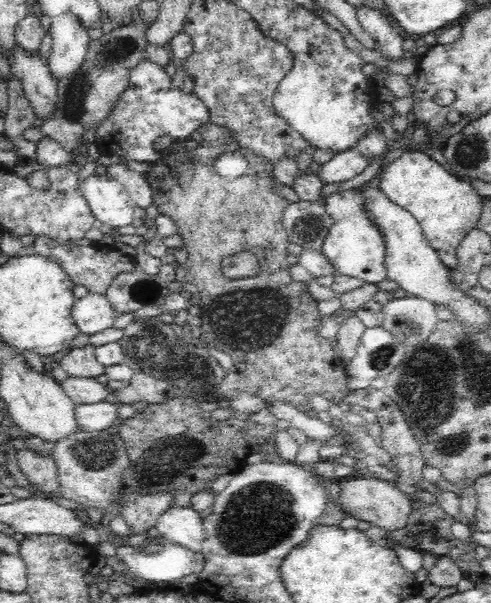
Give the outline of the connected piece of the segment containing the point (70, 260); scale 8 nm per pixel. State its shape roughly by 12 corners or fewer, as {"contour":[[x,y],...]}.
{"contour":[[47,236],[34,254],[55,262],[75,286],[106,295],[135,257],[110,242],[61,248]]}

